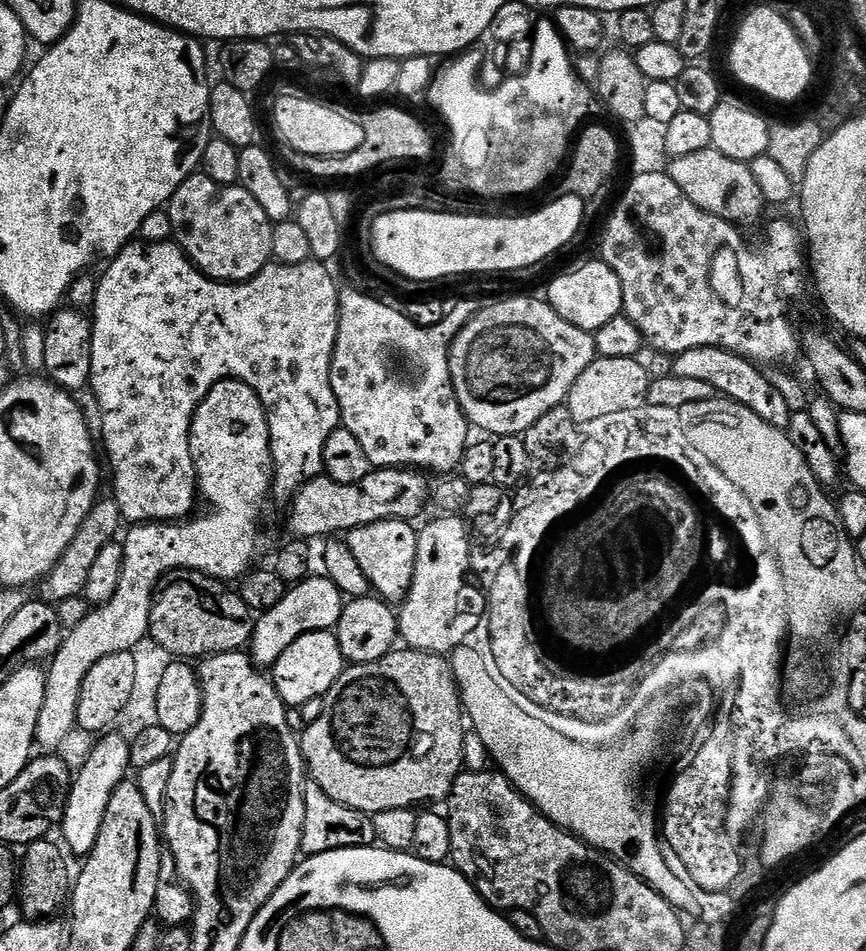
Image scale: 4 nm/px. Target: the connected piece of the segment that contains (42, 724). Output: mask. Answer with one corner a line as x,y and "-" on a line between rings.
219,380
206,394
206,398
192,415
190,426
190,450
196,467
196,482
199,495
212,509
208,516
193,515
175,522
153,522
129,527
128,537
122,540
124,565
118,590
110,602
93,607
88,616
74,626
60,643
56,655
46,668
46,694
42,698
42,714
38,714
36,744
44,750
60,750
68,740
68,735
77,731
76,715
82,682
90,670
102,658
119,652
132,652
138,642
149,635
153,596
156,595
161,580
170,572
180,569
200,572
223,582
239,581
253,567
252,559
260,548
260,511
270,500
274,469
272,447
268,437
268,416
260,404
260,395
241,380

